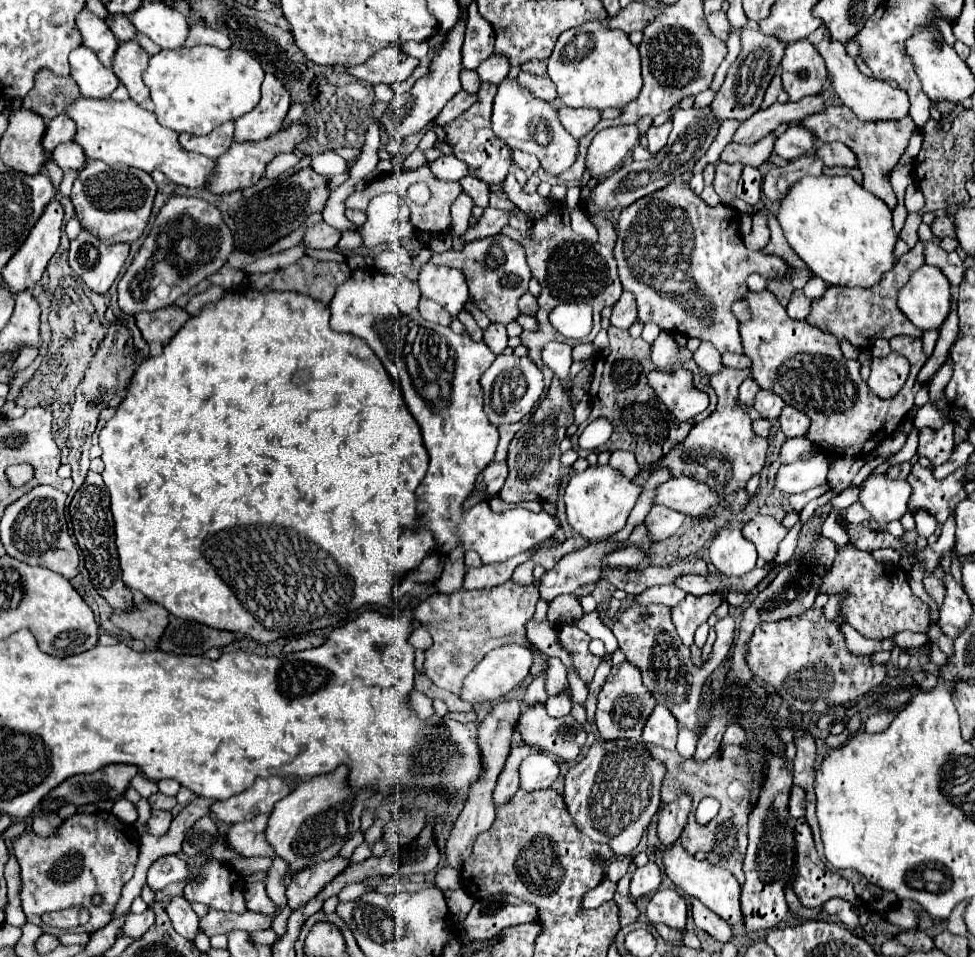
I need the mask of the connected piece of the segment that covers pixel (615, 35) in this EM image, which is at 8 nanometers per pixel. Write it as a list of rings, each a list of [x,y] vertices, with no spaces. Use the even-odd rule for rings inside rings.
[[[597,21],[583,23],[583,27],[573,27],[559,37],[549,57],[547,75],[557,85],[557,95],[563,105],[589,107],[599,111],[607,107],[625,107],[639,95],[643,85],[637,47],[623,31],[607,29]]]

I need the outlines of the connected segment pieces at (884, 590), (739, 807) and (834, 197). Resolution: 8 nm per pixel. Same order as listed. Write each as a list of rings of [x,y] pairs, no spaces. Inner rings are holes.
[[[845,545],[845,547],[839,547],[837,559],[833,563],[833,569],[823,577],[821,593],[833,595],[833,593],[839,593],[841,589],[849,589],[849,597],[845,601],[841,601],[845,619],[855,631],[859,631],[867,639],[889,639],[889,637],[893,637],[899,631],[927,633],[927,629],[929,629],[929,607],[911,593],[911,587],[909,587],[907,579],[909,579],[907,571],[901,569],[899,565],[879,565],[871,557],[871,553],[859,551],[853,545]]]
[[[643,743],[643,745],[651,753],[651,757],[655,757],[657,761],[661,761],[667,767],[667,775],[663,777],[661,801],[671,801],[681,791],[685,791],[693,797],[693,806],[689,813],[689,819],[687,819],[687,827],[683,829],[683,835],[679,837],[683,847],[691,855],[695,855],[697,851],[705,851],[709,863],[731,871],[735,875],[735,879],[739,881],[739,885],[743,885],[745,875],[743,875],[741,867],[743,867],[745,847],[747,847],[747,817],[751,815],[751,809],[753,809],[751,807],[753,775],[751,775],[745,751],[737,745],[719,745],[719,749],[707,761],[699,763],[695,759],[681,759],[681,755],[677,751],[667,751],[663,747],[647,745],[647,743]],[[703,797],[717,799],[721,803],[721,811],[709,825],[699,827],[695,823],[695,809]]]
[[[851,177],[799,179],[779,201],[777,221],[791,249],[829,285],[871,287],[893,267],[897,235],[891,225],[891,211]]]

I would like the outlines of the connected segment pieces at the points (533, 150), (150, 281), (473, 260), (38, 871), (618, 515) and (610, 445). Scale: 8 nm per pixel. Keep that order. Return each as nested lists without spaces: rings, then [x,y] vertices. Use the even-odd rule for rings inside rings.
[[[503,79],[497,85],[491,121],[493,121],[493,133],[499,139],[503,139],[511,149],[535,155],[541,161],[541,167],[551,175],[561,175],[577,159],[579,141],[573,135],[569,135],[561,125],[557,115],[557,105],[535,99],[527,87],[517,83],[517,79]]]
[[[175,195],[157,213],[139,253],[121,277],[119,307],[129,315],[169,307],[199,281],[217,273],[231,251],[233,235],[223,223],[221,211],[203,199]]]
[[[499,233],[495,237],[471,241],[461,251],[439,253],[439,255],[433,255],[431,259],[433,263],[453,265],[465,275],[469,285],[469,297],[473,299],[475,307],[479,307],[491,319],[491,323],[507,325],[519,317],[517,303],[519,303],[519,297],[527,291],[529,279],[533,275],[531,275],[531,269],[527,267],[527,257],[523,247],[511,241],[507,235]]]
[[[77,813],[71,819],[63,821],[55,837],[25,833],[13,843],[13,849],[21,865],[21,903],[27,921],[39,925],[51,935],[61,935],[61,931],[57,933],[57,929],[45,925],[41,921],[41,915],[45,911],[59,911],[81,905],[91,911],[91,919],[87,925],[79,927],[79,933],[95,933],[111,921],[121,889],[133,877],[139,855],[139,835],[133,825],[119,821],[111,813]],[[93,895],[101,895],[103,905],[93,905]]]
[[[611,465],[587,467],[587,471],[575,473],[565,487],[563,501],[567,509],[567,523],[585,539],[605,539],[623,529],[639,493],[641,487],[635,481],[625,479],[625,475]]]
[[[609,327],[609,347],[603,349],[597,355],[595,361],[595,373],[593,373],[593,383],[591,383],[591,415],[589,419],[579,425],[577,433],[571,437],[575,451],[581,457],[587,457],[589,451],[583,451],[577,443],[579,435],[583,433],[583,429],[587,427],[587,423],[595,421],[597,417],[607,417],[613,425],[613,433],[609,437],[609,441],[601,447],[597,447],[595,451],[615,451],[615,449],[627,449],[633,451],[637,457],[639,467],[645,471],[649,469],[653,463],[657,463],[663,455],[667,455],[667,451],[671,447],[675,447],[677,443],[683,441],[683,437],[687,437],[687,433],[691,431],[691,423],[681,423],[677,419],[671,417],[671,413],[663,407],[663,403],[655,397],[655,391],[647,385],[647,371],[655,369],[651,357],[649,357],[649,343],[645,343],[641,337],[633,339],[627,331],[617,329],[617,327]]]

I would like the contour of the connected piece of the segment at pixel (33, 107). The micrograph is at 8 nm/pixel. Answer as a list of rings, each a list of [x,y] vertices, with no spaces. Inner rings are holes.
[[[41,71],[35,87],[23,97],[23,107],[41,115],[43,119],[53,119],[63,115],[67,103],[77,97],[81,97],[81,93],[71,77],[57,77],[51,71]]]

